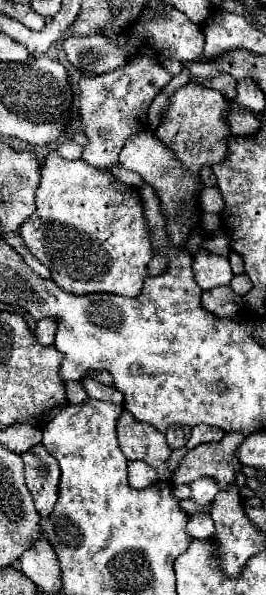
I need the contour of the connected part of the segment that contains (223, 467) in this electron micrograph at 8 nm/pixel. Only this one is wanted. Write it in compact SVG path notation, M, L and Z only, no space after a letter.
M225 433L219 443L203 443L187 451L181 467L173 475L175 485L193 483L197 477L209 475L217 479L219 487L225 489L235 481L235 471L241 469L241 463L235 457L235 449L243 443L241 433Z

